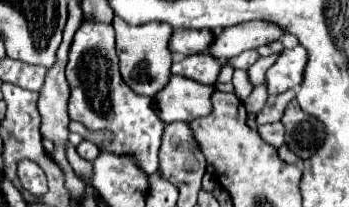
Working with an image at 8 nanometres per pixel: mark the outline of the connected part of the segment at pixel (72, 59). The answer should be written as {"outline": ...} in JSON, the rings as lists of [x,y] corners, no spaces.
{"outline":[[[85,19],[77,29],[73,45],[69,49],[67,81],[71,87],[69,97],[69,117],[83,123],[89,131],[111,131],[113,139],[103,143],[101,151],[127,155],[133,163],[147,175],[155,173],[159,167],[159,147],[163,123],[151,109],[151,97],[137,95],[127,87],[119,73],[119,57],[115,53],[115,31],[113,25],[95,19]]]}

